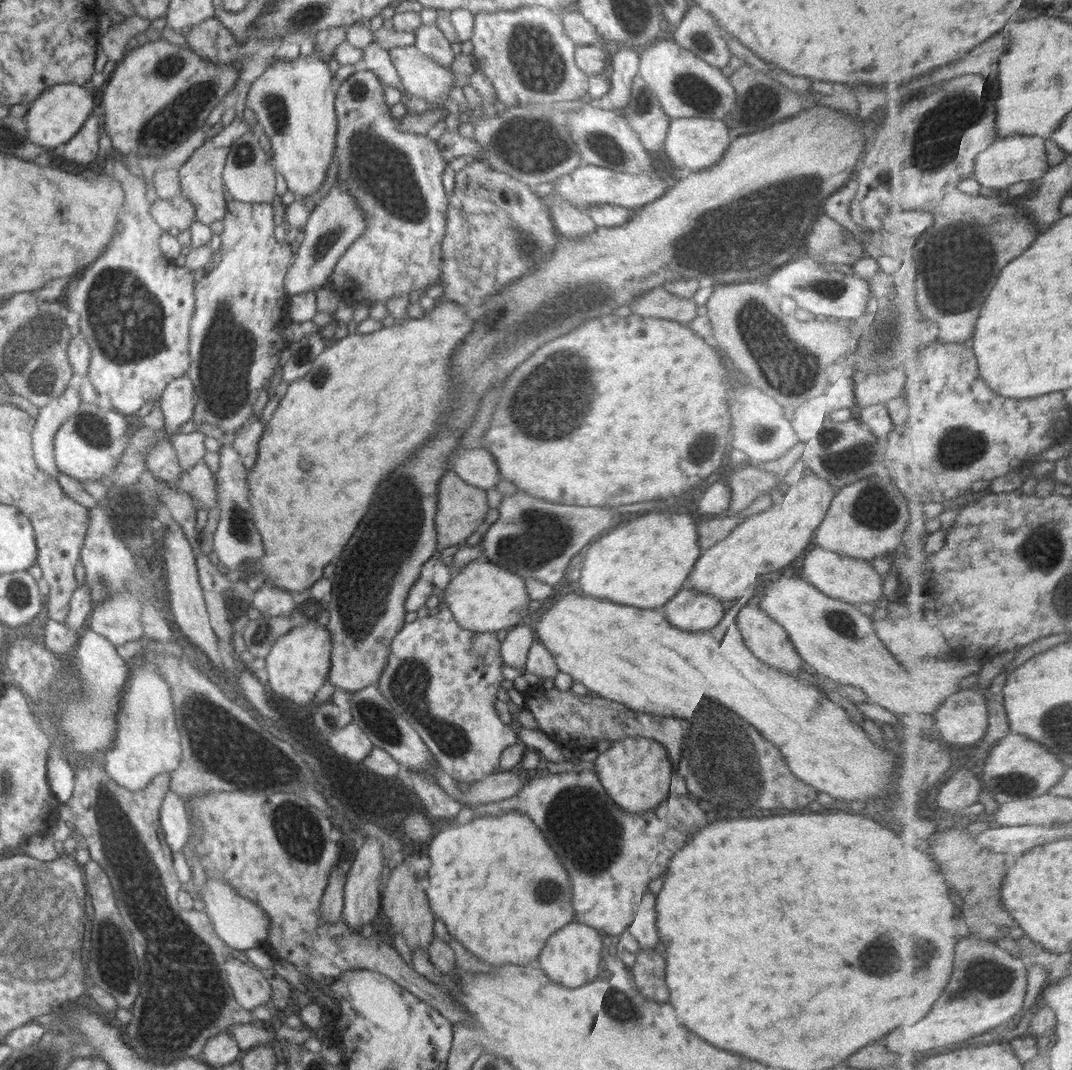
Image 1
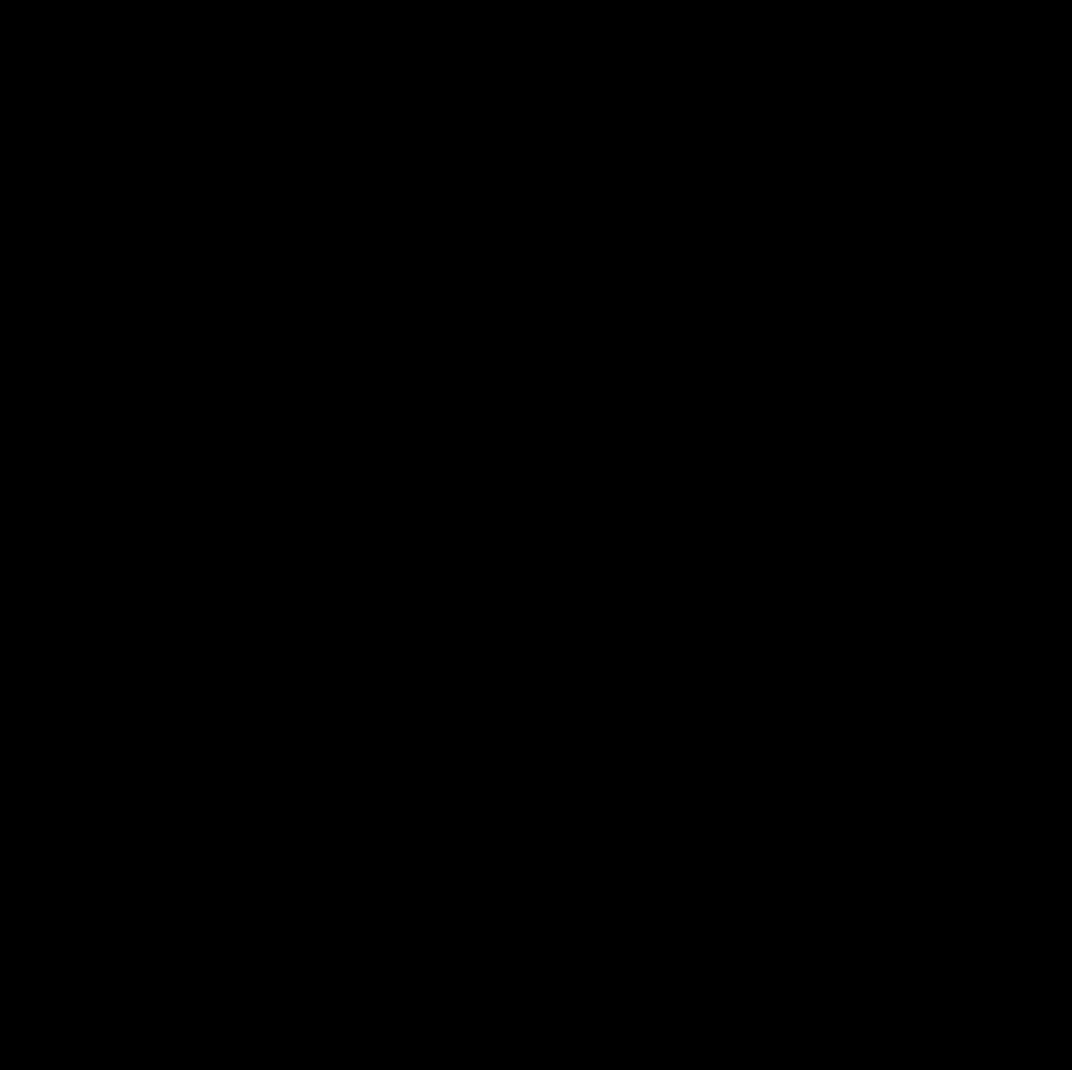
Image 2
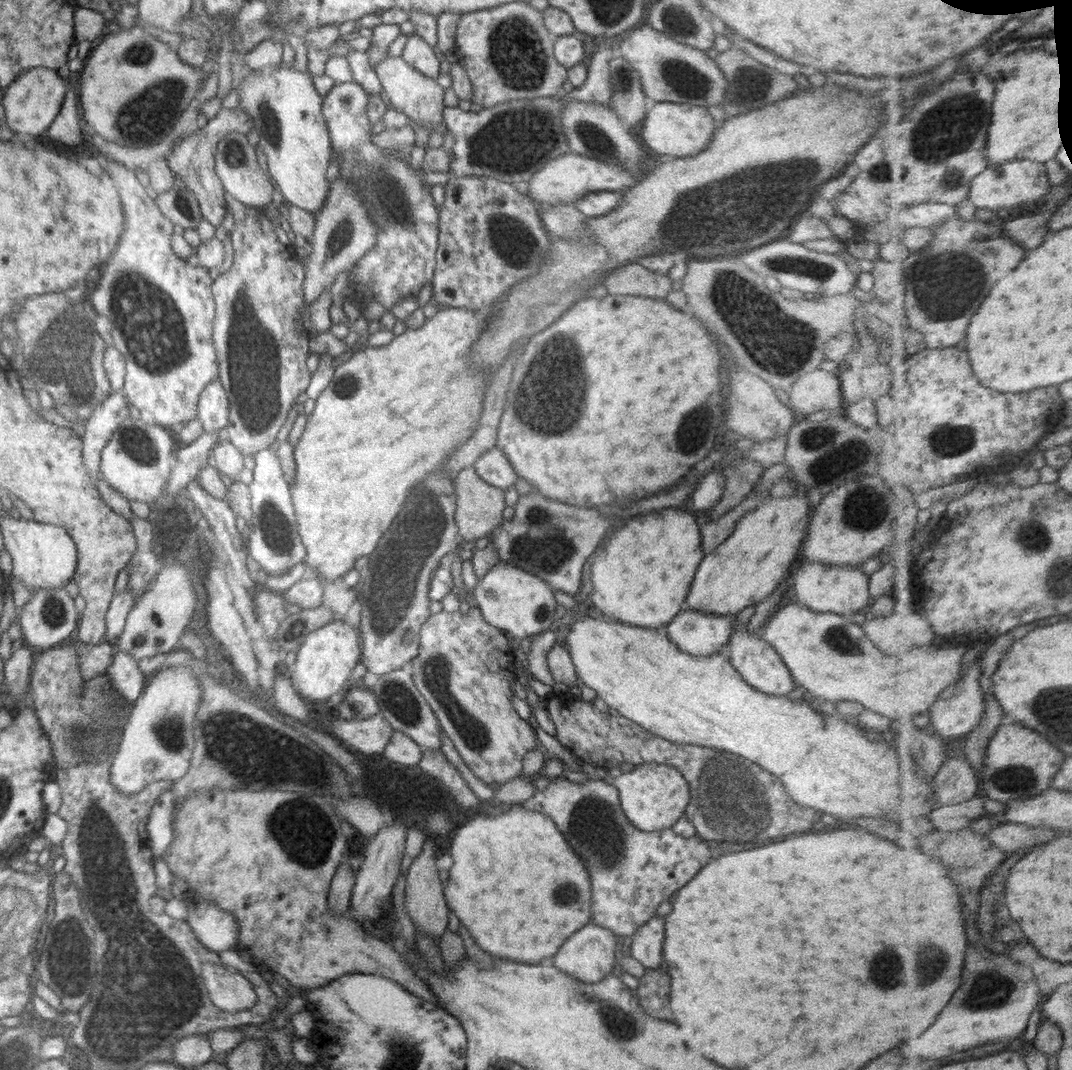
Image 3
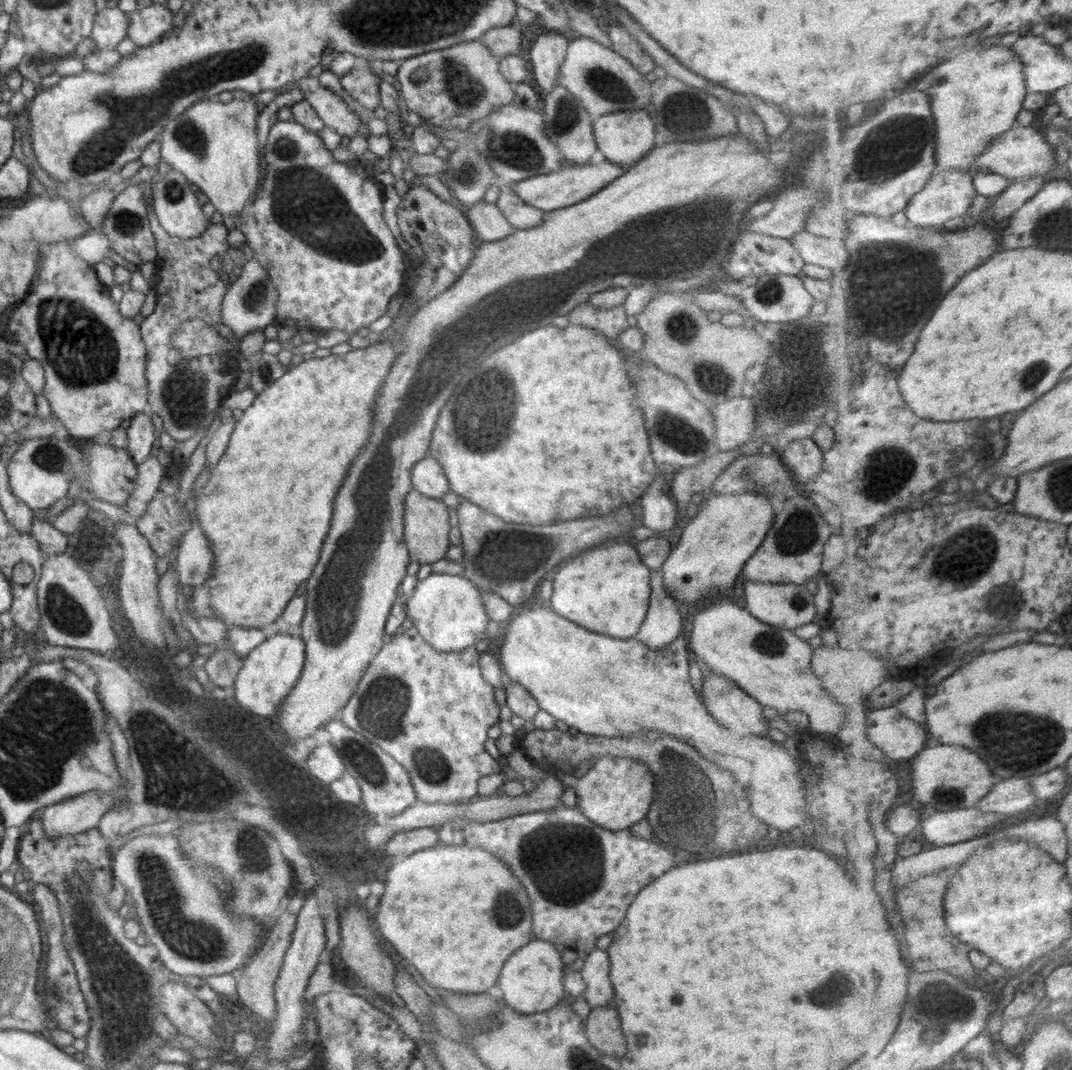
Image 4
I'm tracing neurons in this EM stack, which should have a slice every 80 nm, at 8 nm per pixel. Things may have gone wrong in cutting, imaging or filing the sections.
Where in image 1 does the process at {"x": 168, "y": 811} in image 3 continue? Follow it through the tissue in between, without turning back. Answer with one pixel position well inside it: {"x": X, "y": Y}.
{"x": 175, "y": 822}

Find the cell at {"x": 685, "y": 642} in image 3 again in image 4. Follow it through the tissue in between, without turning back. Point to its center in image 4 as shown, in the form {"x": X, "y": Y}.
{"x": 661, "y": 627}

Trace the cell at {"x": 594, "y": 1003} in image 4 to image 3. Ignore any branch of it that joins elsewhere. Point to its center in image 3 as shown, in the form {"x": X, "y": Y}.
{"x": 647, "y": 945}

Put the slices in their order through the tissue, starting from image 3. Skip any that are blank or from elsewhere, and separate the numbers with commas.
3, 1, 4

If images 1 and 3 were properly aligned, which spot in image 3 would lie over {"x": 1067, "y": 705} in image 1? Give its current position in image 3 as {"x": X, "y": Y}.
{"x": 1056, "y": 690}

